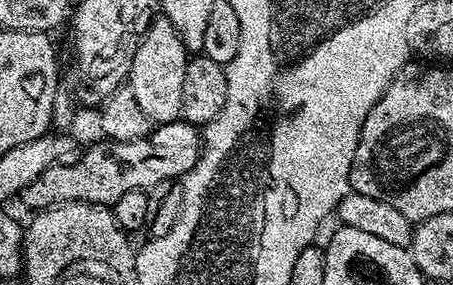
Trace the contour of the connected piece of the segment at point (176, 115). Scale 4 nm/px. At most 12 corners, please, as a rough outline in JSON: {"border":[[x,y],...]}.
{"border":[[155,18],[126,84],[153,124],[181,117],[190,51]]}

